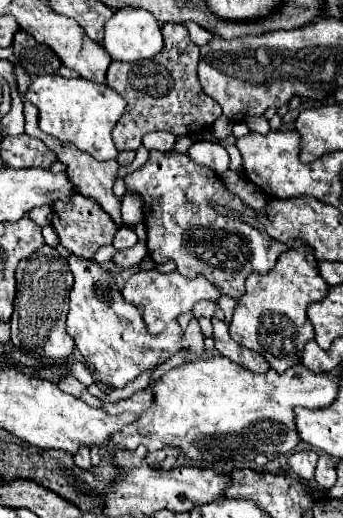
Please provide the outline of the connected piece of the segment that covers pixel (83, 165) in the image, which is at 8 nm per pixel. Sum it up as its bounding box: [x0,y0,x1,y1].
[22,101,122,225]

